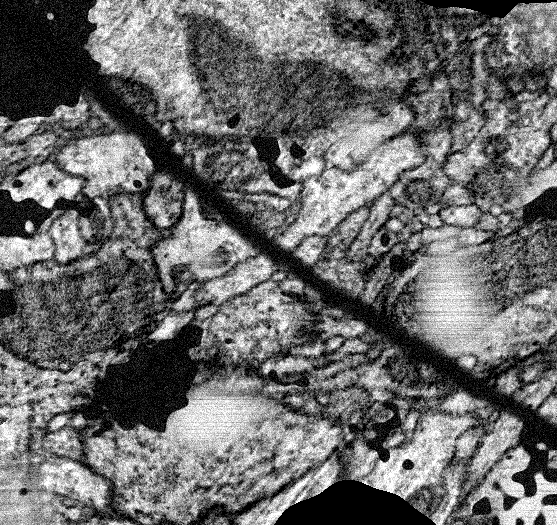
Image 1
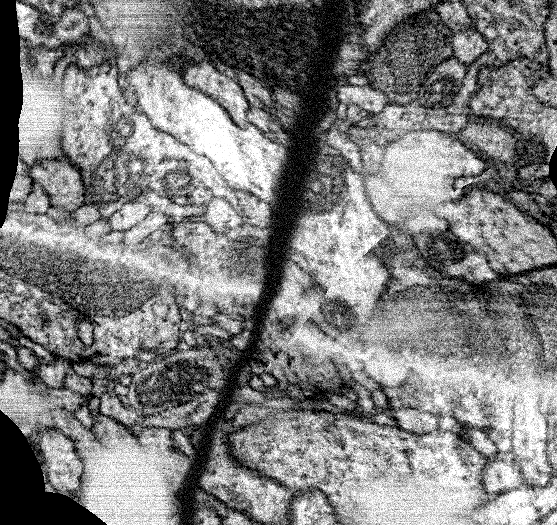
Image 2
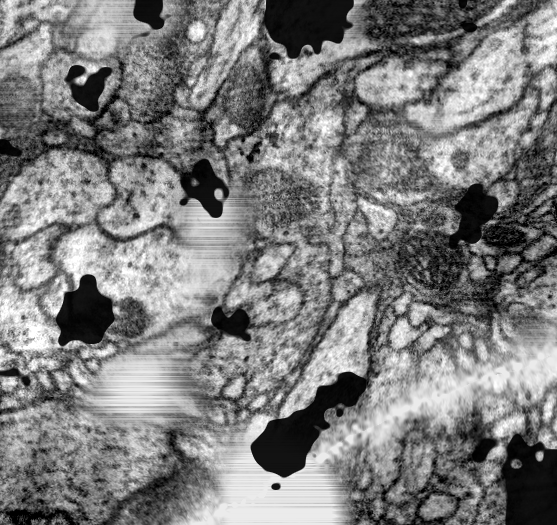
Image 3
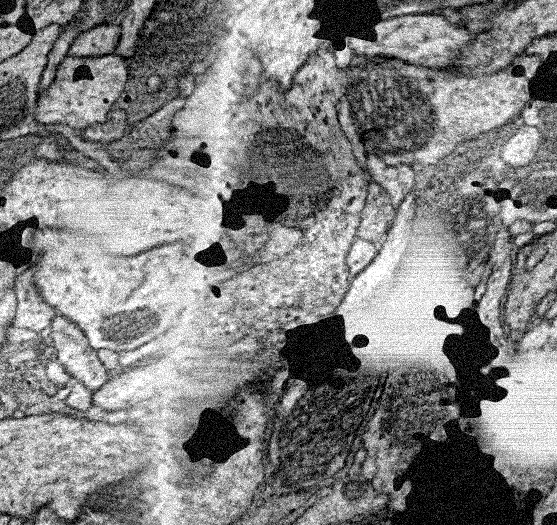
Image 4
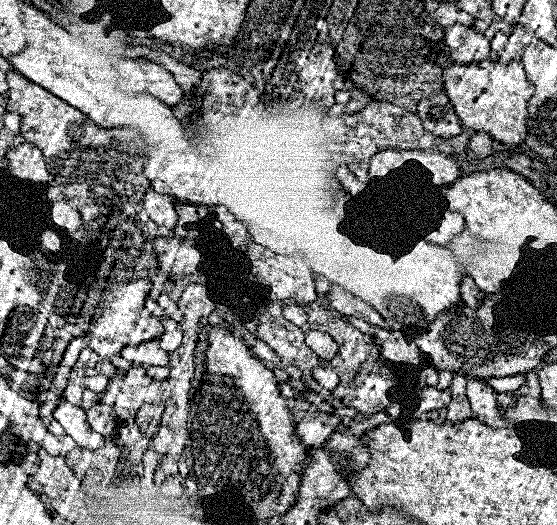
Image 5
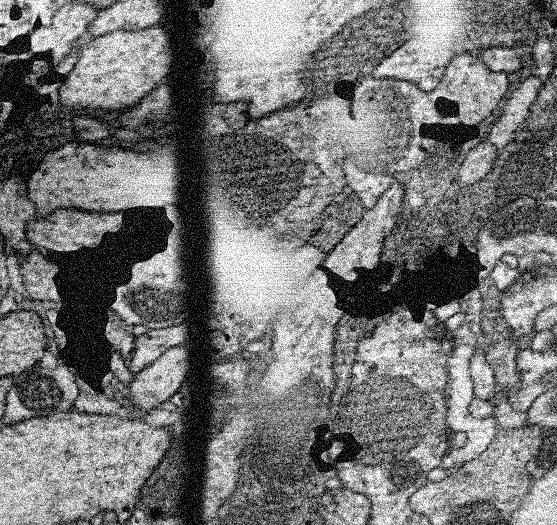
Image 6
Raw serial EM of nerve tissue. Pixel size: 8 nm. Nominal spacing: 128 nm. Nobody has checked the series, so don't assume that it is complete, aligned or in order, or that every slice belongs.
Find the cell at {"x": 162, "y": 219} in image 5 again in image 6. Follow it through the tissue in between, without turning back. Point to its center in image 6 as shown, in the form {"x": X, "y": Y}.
{"x": 370, "y": 187}

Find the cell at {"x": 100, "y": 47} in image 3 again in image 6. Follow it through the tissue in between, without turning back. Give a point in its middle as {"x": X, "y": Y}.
{"x": 135, "y": 13}

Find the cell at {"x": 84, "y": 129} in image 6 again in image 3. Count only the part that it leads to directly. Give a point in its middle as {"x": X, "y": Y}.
{"x": 53, "y": 138}

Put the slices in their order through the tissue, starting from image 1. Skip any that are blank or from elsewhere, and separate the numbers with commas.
1, 2, 5, 3, 4, 6

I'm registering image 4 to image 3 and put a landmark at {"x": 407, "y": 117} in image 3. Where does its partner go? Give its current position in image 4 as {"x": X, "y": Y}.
{"x": 410, "y": 79}

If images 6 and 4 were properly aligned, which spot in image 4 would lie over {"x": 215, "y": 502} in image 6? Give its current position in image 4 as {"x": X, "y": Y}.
{"x": 251, "y": 493}

